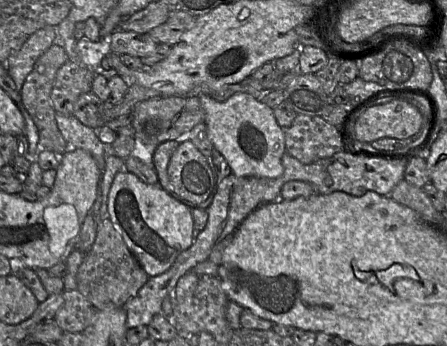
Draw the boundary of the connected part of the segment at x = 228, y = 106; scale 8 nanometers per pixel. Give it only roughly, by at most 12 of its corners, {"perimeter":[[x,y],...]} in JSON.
{"perimeter":[[248,93],[198,97],[238,177],[283,174],[285,133]]}

